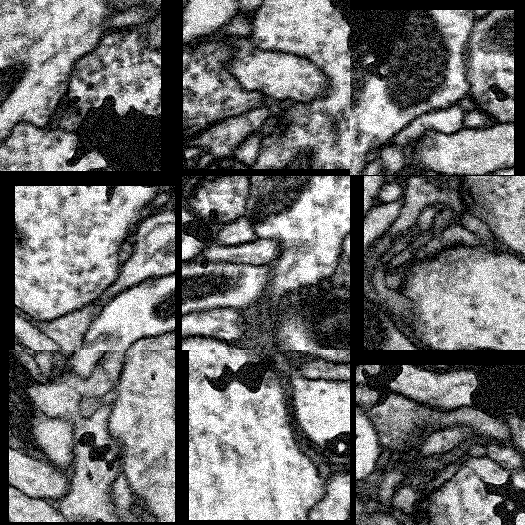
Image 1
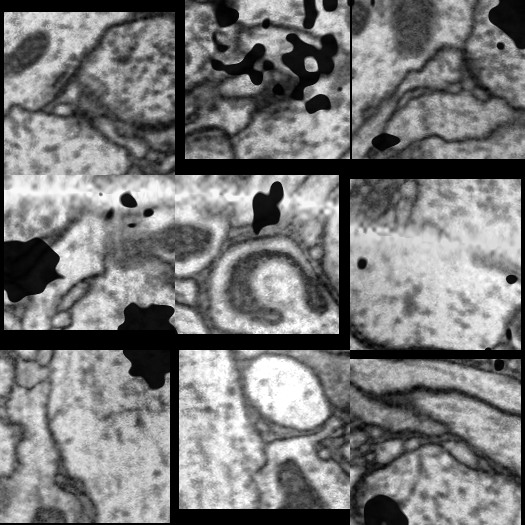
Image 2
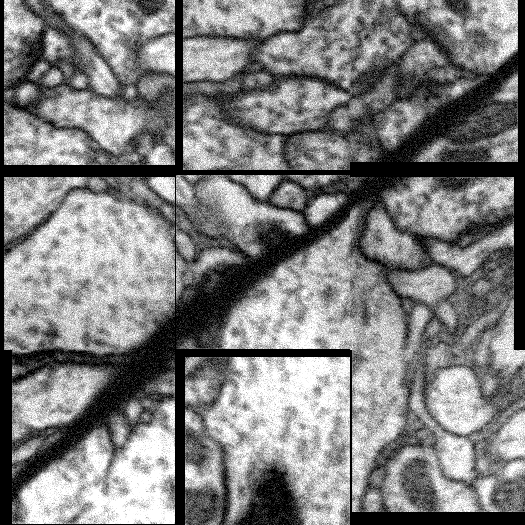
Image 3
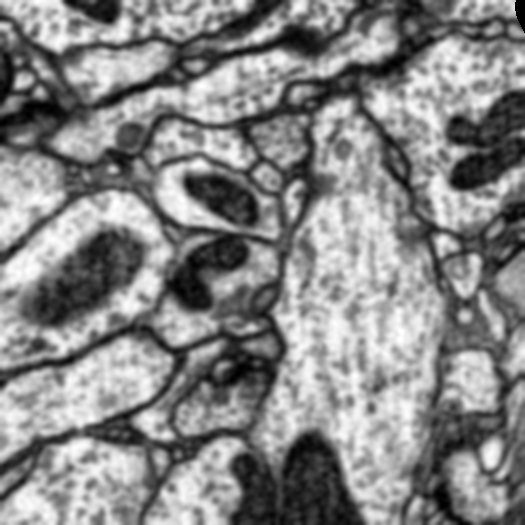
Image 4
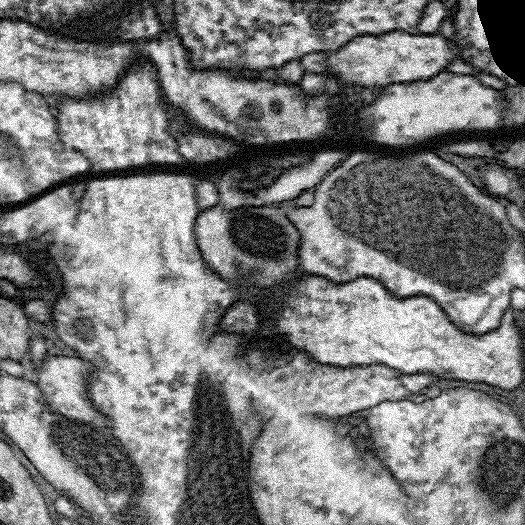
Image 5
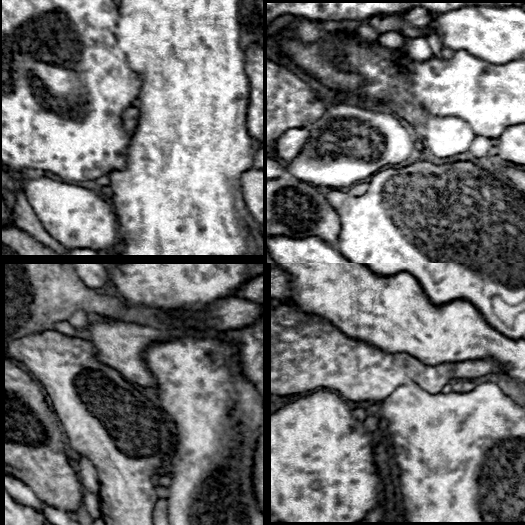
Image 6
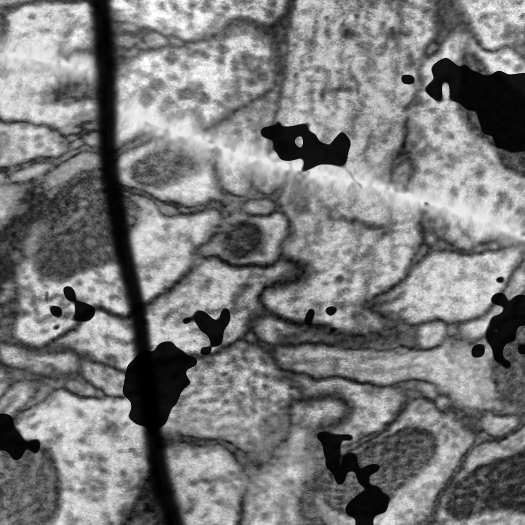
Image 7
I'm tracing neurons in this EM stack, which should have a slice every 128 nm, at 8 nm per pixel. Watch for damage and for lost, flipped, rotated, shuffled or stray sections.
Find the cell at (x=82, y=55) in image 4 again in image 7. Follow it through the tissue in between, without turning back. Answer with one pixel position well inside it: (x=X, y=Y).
(x=40, y=29)

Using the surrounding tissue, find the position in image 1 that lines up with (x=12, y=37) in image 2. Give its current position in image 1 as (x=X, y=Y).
(x=5, y=50)

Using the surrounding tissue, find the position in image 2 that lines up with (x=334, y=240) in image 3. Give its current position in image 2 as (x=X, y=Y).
(x=133, y=260)

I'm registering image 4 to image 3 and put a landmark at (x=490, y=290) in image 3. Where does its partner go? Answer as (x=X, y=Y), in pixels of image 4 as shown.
(x=523, y=266)

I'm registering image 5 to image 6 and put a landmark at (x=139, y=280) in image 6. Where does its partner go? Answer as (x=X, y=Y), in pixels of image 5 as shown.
(x=92, y=317)

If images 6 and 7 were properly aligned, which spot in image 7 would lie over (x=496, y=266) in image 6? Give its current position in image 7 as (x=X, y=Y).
(x=71, y=272)

